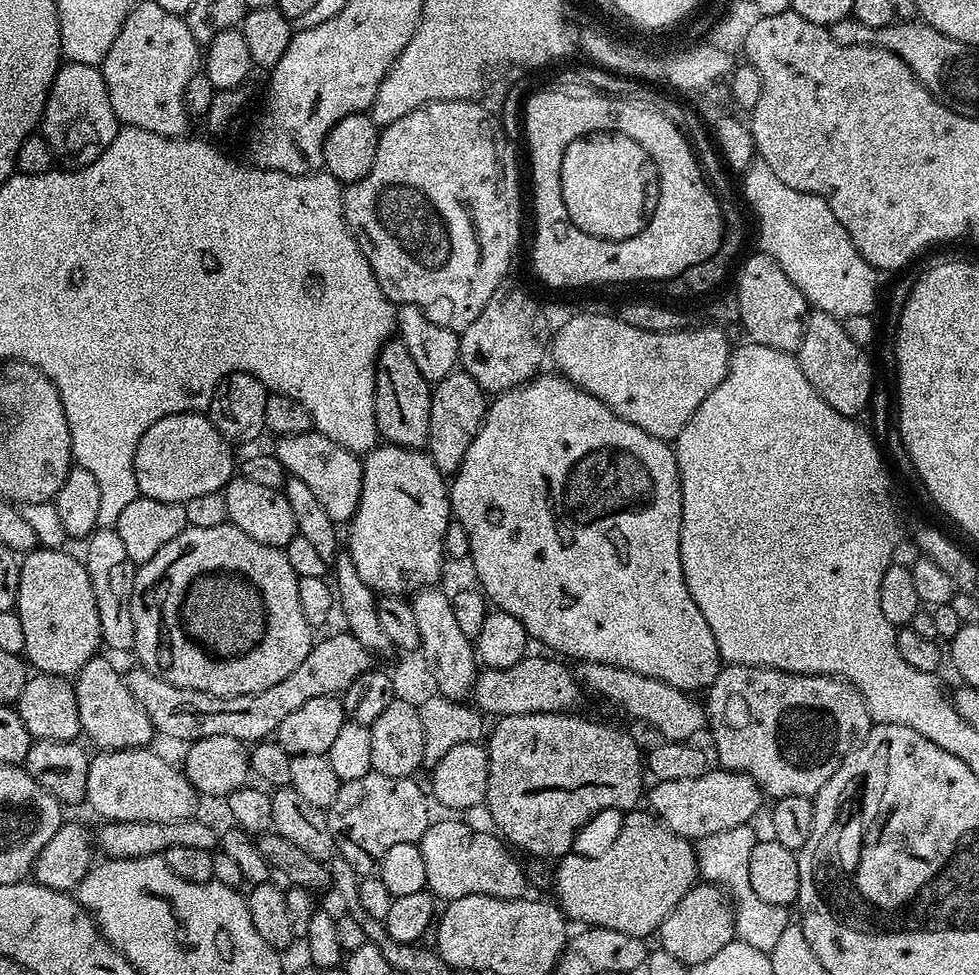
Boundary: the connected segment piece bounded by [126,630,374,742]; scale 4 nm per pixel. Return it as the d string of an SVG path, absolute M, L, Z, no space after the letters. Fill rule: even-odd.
M339 631L333 636L326 637L325 640L317 639L312 645L310 654L306 654L306 658L302 658L302 666L298 666L298 670L292 671L287 678L282 678L282 682L278 682L278 686L270 686L270 690L262 690L258 694L211 696L198 690L174 686L170 682L158 678L153 672L147 672L143 666L135 666L136 668L126 672L128 689L130 694L134 694L134 698L138 698L142 710L146 710L153 729L159 735L161 732L162 735L169 736L172 740L191 742L210 738L214 734L226 734L230 738L238 738L245 742L259 742L269 739L278 730L278 726L282 726L282 721L288 715L294 714L294 710L298 710L298 706L310 702L310 698L342 694L350 686L350 682L354 682L354 678L358 678L363 672L369 671L373 667L374 657L366 650L366 646L362 646L362 642L358 642L358 638L354 638L351 632Z

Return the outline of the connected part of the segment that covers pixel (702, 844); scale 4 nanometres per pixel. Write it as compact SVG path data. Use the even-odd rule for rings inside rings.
M751 823L739 824L695 841L696 871L707 883L715 884L728 893L736 910L735 939L746 942L746 946L754 946L754 950L769 953L778 943L782 930L786 930L790 912L788 908L762 902L750 886L750 850L754 850L758 839L758 833L752 827Z

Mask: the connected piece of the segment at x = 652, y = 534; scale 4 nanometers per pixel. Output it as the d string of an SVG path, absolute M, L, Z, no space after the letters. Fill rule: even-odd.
M551 374L552 376L537 375L536 379L529 380L527 384L519 384L517 388L511 388L508 392L499 393L489 403L488 410L484 414L484 421L478 430L478 434L474 438L474 442L470 442L470 450L466 450L466 458L462 458L462 466L457 470L450 480L450 499L452 502L452 514L455 523L461 524L466 530L468 541L470 542L470 565L476 571L475 583L482 589L485 597L499 611L506 614L514 614L514 618L518 618L518 622L522 622L522 626L527 630L529 637L533 641L541 640L548 648L553 648L561 657L573 656L576 662L587 662L589 664L609 664L610 666L618 666L630 670L634 674L642 674L646 678L654 678L658 682L666 682L670 686L674 686L678 690L689 694L699 693L706 690L714 682L714 678L718 675L722 667L720 659L720 651L718 650L718 642L714 642L714 634L710 630L710 626L706 626L706 618L702 618L702 610L698 610L698 606L694 606L694 598L690 598L690 590L686 586L686 578L682 570L682 558L680 557L680 523L682 522L682 490L680 489L680 471L676 465L676 453L665 441L654 438L650 434L646 434L646 430L642 430L638 426L634 426L630 422L626 422L618 414L614 414L614 410L610 410L610 406L603 404L598 398L594 398L586 390L582 390L577 384L571 384L565 376L559 374Z

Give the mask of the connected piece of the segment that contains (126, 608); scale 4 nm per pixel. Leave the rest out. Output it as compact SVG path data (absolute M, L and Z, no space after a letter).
M97 527L87 537L88 553L82 556L82 563L90 574L90 586L94 586L94 598L98 606L100 638L105 649L131 653L136 646L134 618L130 610L130 598L134 594L134 578L137 565L126 554L126 545L118 538L115 528Z

